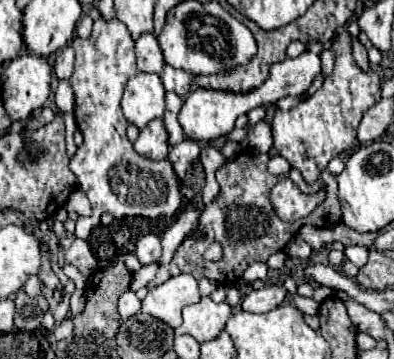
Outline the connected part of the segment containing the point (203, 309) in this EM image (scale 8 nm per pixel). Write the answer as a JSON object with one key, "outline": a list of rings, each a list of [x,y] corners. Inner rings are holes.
{"outline":[[[202,297],[200,303],[182,309],[184,323],[176,329],[176,333],[188,333],[198,343],[212,341],[224,331],[230,313],[232,309],[226,301],[214,303],[210,297]]]}

